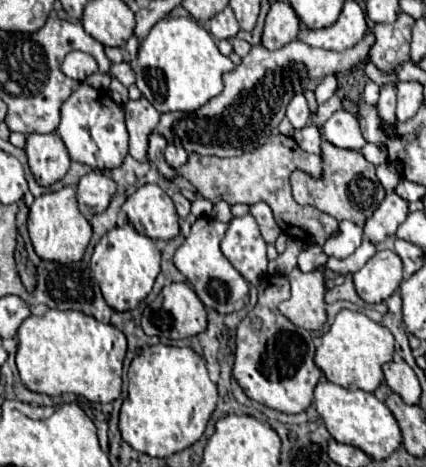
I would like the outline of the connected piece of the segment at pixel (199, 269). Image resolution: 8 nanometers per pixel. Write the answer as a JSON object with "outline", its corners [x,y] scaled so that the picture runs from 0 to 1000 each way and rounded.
{"outline":[[[467,467],[448,484],[448,501],[411,540],[411,574],[444,600],[458,630],[472,638],[486,664],[505,664],[514,672],[542,672],[552,664],[575,660],[585,647],[585,608],[566,591],[566,582],[519,544],[519,510],[528,510],[533,480],[505,467]]]}

